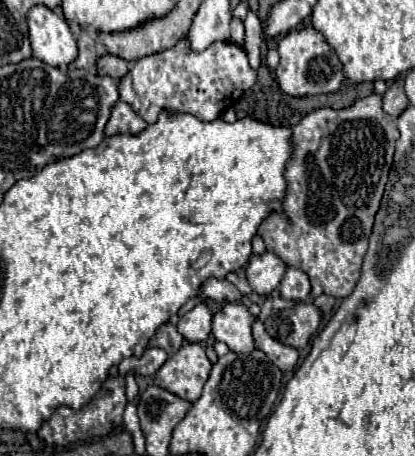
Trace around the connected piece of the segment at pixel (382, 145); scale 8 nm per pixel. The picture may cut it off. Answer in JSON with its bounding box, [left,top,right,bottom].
[258,94,398,298]

